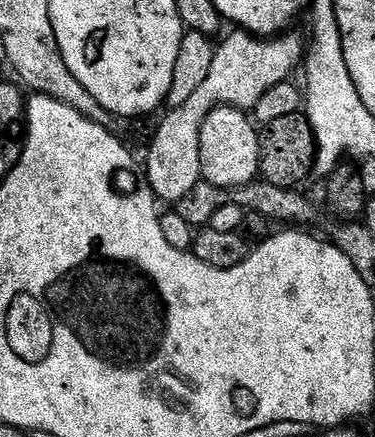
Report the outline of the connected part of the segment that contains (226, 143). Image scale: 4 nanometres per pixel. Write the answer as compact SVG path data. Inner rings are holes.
M233 105L219 106L202 117L195 147L201 179L209 186L223 187L226 182L247 184L255 181L256 167L260 162L260 142L256 130L254 134L255 123L241 113L245 114Z

